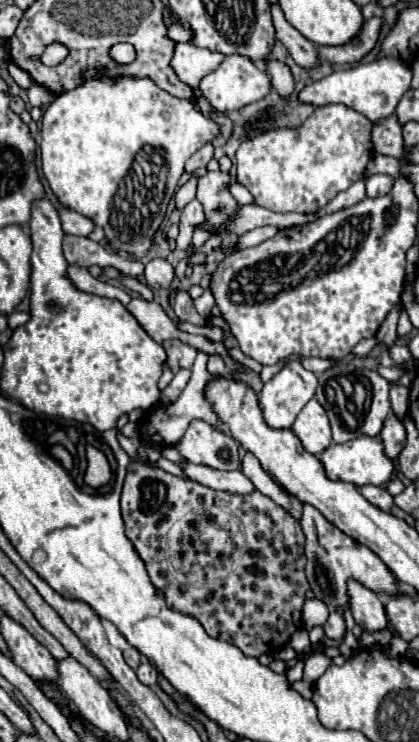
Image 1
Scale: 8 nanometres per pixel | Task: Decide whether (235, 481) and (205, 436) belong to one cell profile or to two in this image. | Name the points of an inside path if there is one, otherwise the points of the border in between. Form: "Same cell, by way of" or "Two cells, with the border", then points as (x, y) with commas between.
Two cells, with the border (185, 461), (191, 462), (192, 464), (197, 464), (199, 465), (199, 467), (213, 468), (215, 471), (241, 471)

